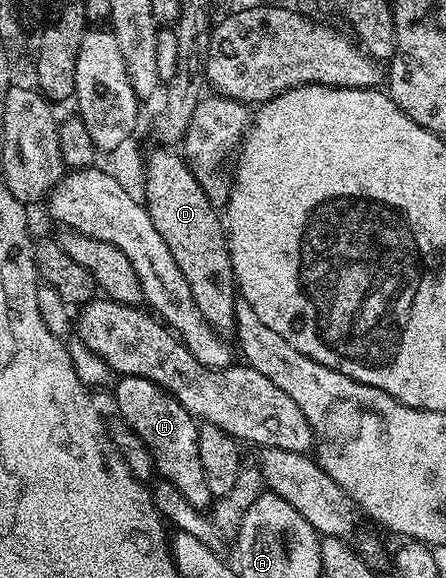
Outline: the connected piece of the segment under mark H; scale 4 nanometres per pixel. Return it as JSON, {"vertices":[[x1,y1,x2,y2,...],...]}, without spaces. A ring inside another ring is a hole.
{"vertices":[[121,376,114,387,114,403,118,406,117,418,140,433,140,441,150,450,155,472,167,479,197,511,206,511,211,506,212,496,204,469,200,465,200,445,198,444,199,420,180,405,172,395,160,385,144,377]]}

